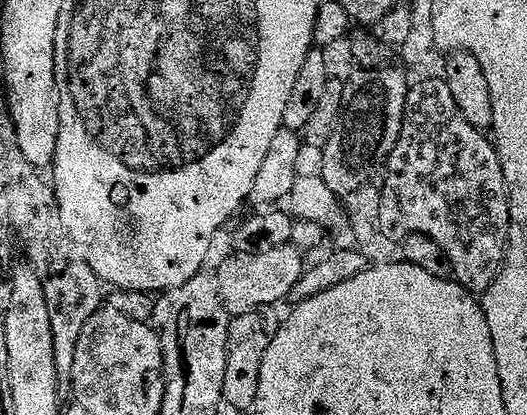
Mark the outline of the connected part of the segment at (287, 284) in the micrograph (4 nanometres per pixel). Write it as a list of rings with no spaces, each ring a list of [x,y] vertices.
[[[293,244],[272,247],[272,251],[229,256],[218,265],[216,284],[220,299],[231,317],[244,315],[249,309],[265,309],[277,306],[277,301],[286,301],[304,272],[303,254]]]

